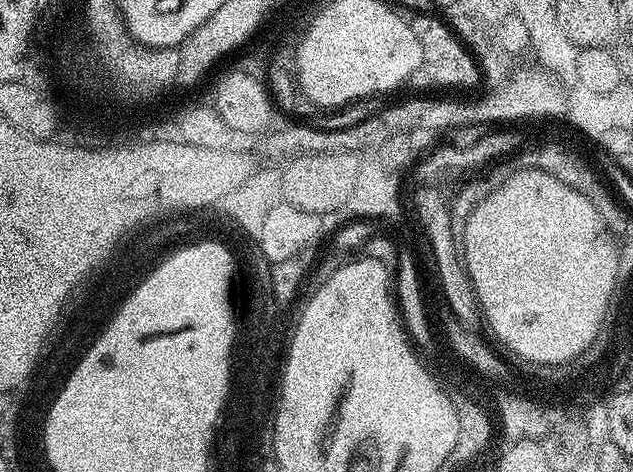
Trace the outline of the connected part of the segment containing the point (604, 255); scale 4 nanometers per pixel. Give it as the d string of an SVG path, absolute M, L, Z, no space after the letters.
M539 167L531 169L520 169L517 173L512 173L503 184L498 185L496 191L487 195L471 211L471 219L467 219L463 240L463 268L469 274L473 289L476 293L477 304L483 314L484 324L489 324L489 329L514 353L517 357L522 357L522 362L533 362L542 365L544 361L560 361L560 359L572 356L572 352L581 349L586 345L590 337L593 337L597 321L600 320L601 309L605 308L605 299L609 296L609 288L613 283L614 254L617 252L617 245L614 241L614 234L610 226L606 225L603 218L597 214L597 209L579 191L567 187L567 183L559 183L551 175L547 175Z

